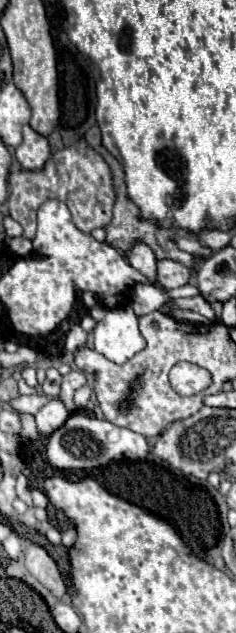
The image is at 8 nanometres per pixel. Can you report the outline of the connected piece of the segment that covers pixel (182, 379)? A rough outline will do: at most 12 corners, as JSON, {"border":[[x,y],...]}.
{"border":[[178,362],[170,384],[178,394],[192,396],[212,384],[208,370]]}

